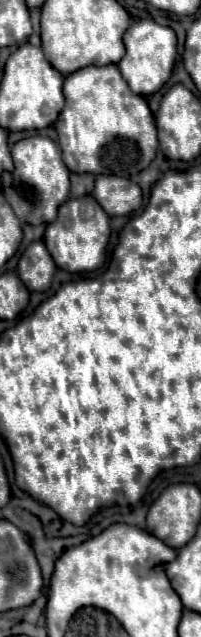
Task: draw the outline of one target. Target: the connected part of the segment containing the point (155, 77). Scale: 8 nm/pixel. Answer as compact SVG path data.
M135 20L131 28L123 36L123 44L127 48L125 56L119 60L119 70L127 84L131 86L133 94L149 96L157 92L171 76L175 56L177 56L177 38L175 32L167 26L161 26L153 20Z

